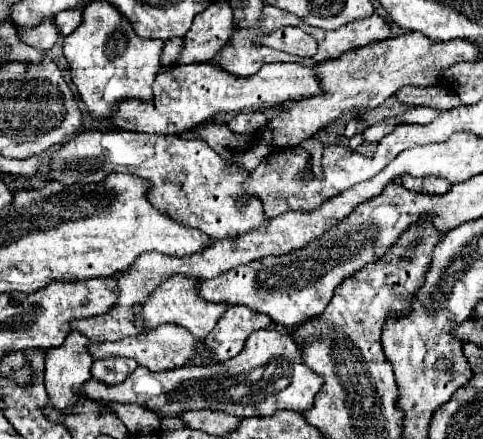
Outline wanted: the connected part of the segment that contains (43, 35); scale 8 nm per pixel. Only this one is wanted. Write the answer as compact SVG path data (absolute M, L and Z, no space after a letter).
M44 20L34 30L18 30L18 34L26 44L40 50L48 50L58 38L58 28L54 26L54 20Z

